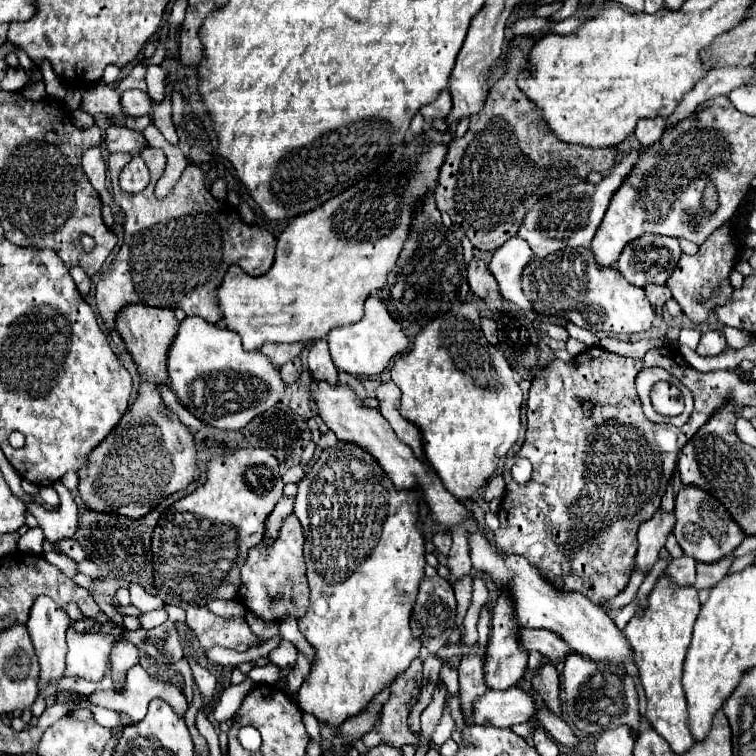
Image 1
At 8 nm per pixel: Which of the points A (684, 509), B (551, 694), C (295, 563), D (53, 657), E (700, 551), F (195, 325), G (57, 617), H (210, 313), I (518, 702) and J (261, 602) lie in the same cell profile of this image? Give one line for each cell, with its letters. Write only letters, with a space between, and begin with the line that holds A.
A E
B
C J
D G
F
H
I

